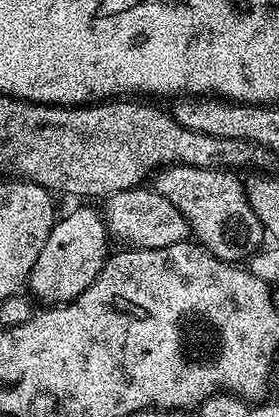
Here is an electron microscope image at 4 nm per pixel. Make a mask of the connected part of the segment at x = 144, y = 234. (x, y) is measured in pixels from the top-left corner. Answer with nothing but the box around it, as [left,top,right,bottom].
[101,186,191,248]

